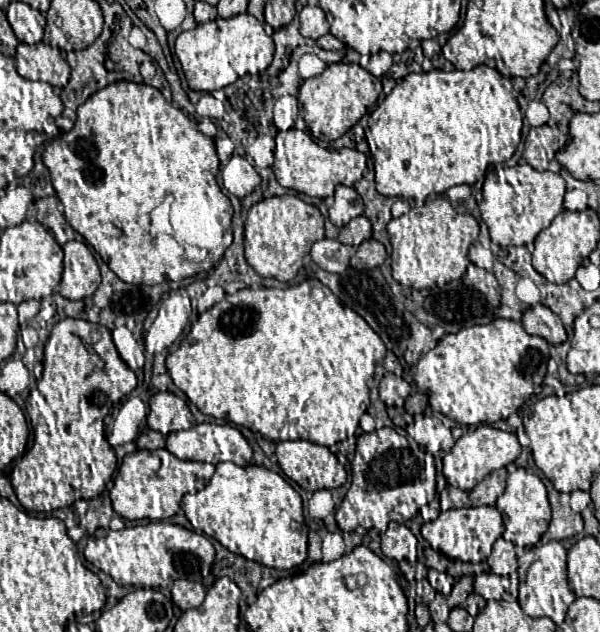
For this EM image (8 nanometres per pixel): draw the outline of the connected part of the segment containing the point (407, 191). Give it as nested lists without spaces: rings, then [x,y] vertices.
[[[475,66],[469,72],[463,70],[453,70],[453,72],[445,72],[445,70],[431,70],[431,72],[421,72],[421,74],[409,74],[405,76],[393,90],[391,94],[371,112],[368,126],[365,129],[366,141],[373,159],[375,180],[377,180],[377,192],[383,196],[401,196],[405,200],[415,200],[423,204],[429,194],[443,194],[445,190],[449,190],[451,186],[457,184],[475,184],[477,180],[481,180],[487,172],[489,166],[505,162],[513,156],[519,140],[521,140],[521,110],[517,104],[517,98],[511,92],[511,80],[501,76],[495,68],[489,66]]]

